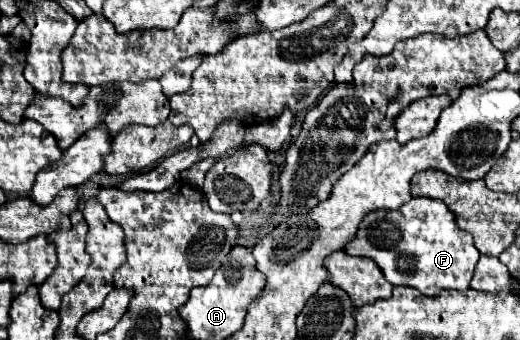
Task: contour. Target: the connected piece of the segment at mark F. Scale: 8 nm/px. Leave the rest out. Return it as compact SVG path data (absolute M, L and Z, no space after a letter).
M413 198L399 210L369 212L359 224L355 238L349 240L343 246L343 250L349 256L363 256L375 260L375 264L381 268L381 272L393 286L409 286L425 296L435 296L441 290L459 290L459 292L469 290L473 268L479 260L479 250L473 246L471 236L455 224L453 212L441 200L425 200L425 198Z

